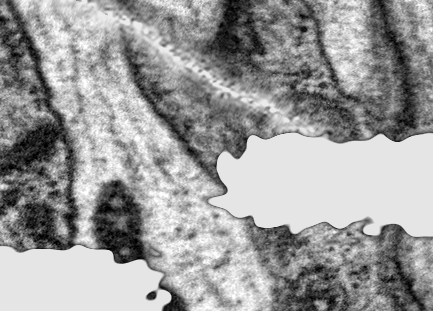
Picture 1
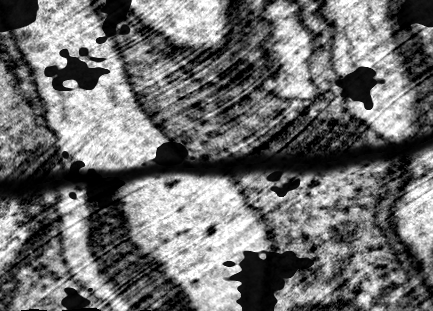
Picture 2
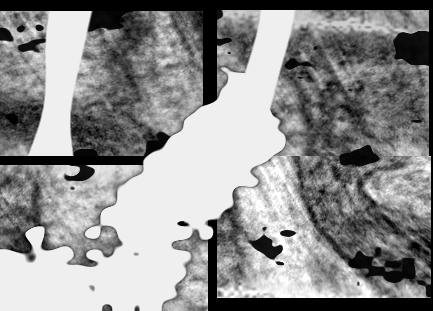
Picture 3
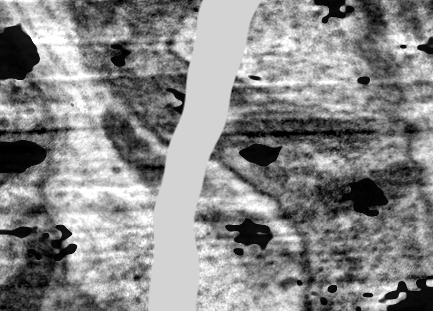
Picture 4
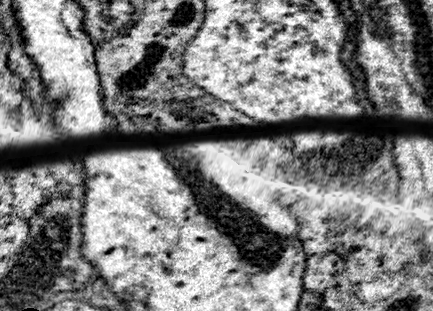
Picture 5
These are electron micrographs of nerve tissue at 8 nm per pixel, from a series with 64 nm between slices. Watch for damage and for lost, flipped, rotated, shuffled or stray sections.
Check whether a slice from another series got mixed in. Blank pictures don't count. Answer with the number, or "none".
none

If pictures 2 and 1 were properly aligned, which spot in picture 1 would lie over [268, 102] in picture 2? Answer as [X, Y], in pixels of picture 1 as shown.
[254, 75]

